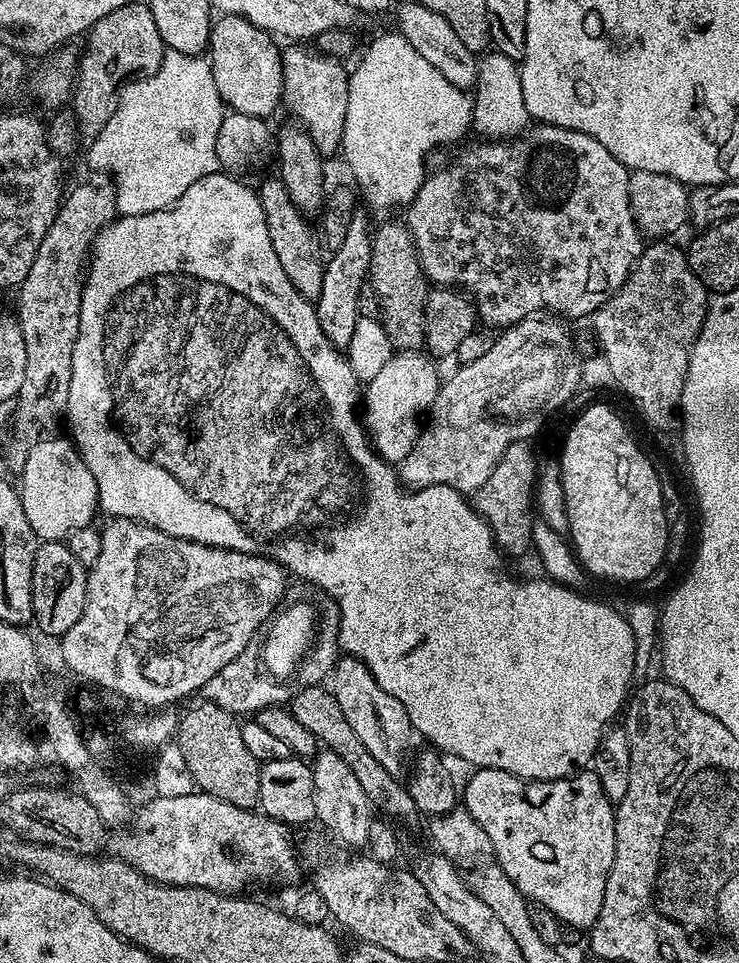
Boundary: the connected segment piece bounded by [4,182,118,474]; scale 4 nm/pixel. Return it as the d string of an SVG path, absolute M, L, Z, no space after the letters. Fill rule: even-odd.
M111 183L80 184L72 193L63 197L54 222L50 222L50 230L46 230L46 238L42 238L42 246L38 246L38 254L34 254L34 263L30 265L30 274L18 285L20 305L14 311L15 319L22 330L22 338L26 342L26 375L22 378L22 390L16 396L16 409L12 419L12 432L4 460L19 474L26 466L26 458L30 458L30 450L45 435L44 424L61 423L68 410L70 398L70 378L72 377L72 359L74 358L74 342L78 342L78 326L80 325L80 291L84 289L86 265L90 259L92 243L107 224L117 219L115 206L115 190Z

